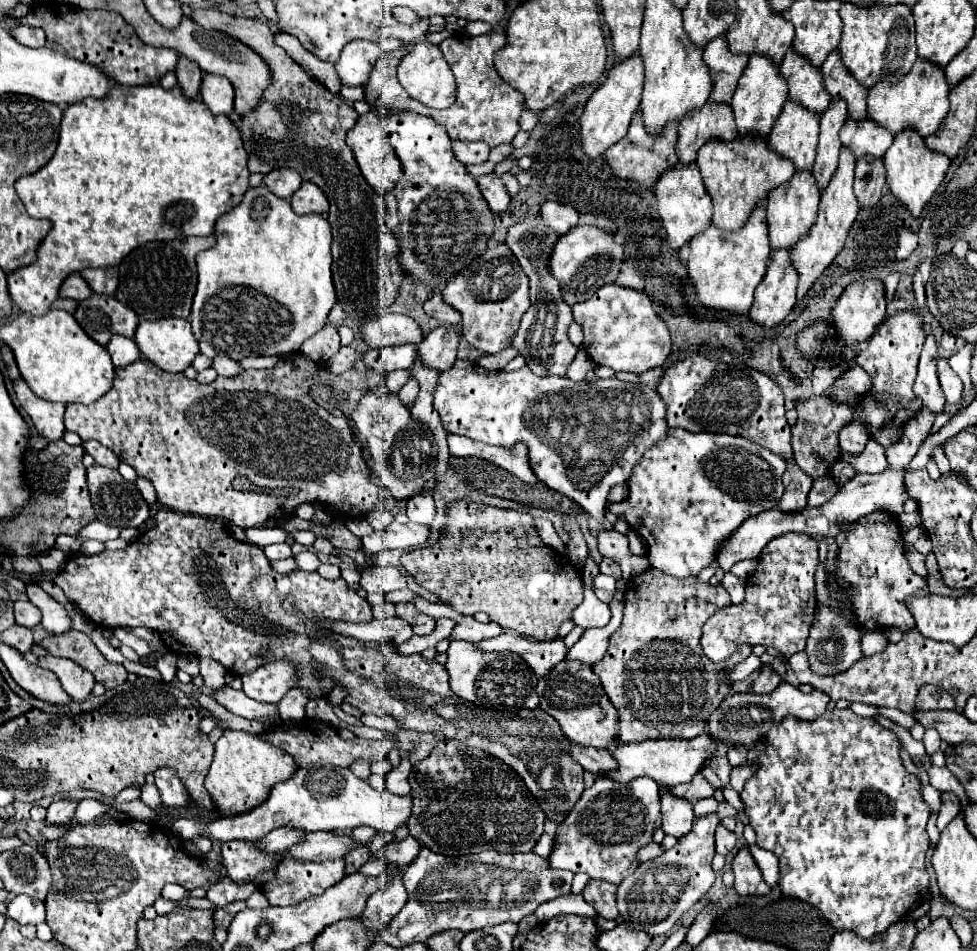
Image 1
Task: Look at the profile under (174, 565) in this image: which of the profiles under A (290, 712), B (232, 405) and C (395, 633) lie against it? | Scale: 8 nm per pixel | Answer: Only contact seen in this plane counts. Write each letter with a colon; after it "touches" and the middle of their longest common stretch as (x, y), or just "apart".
A: touches (304, 689)
B: touches (192, 514)
C: touches (350, 621)

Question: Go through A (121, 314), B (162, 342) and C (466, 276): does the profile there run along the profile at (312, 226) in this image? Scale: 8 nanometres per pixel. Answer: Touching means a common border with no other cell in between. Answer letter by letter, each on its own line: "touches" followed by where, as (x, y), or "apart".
A: apart
B: touches (194, 335)
C: apart

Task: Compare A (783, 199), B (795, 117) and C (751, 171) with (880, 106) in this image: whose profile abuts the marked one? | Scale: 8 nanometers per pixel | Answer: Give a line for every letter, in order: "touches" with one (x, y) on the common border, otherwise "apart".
A: apart
B: apart
C: apart

